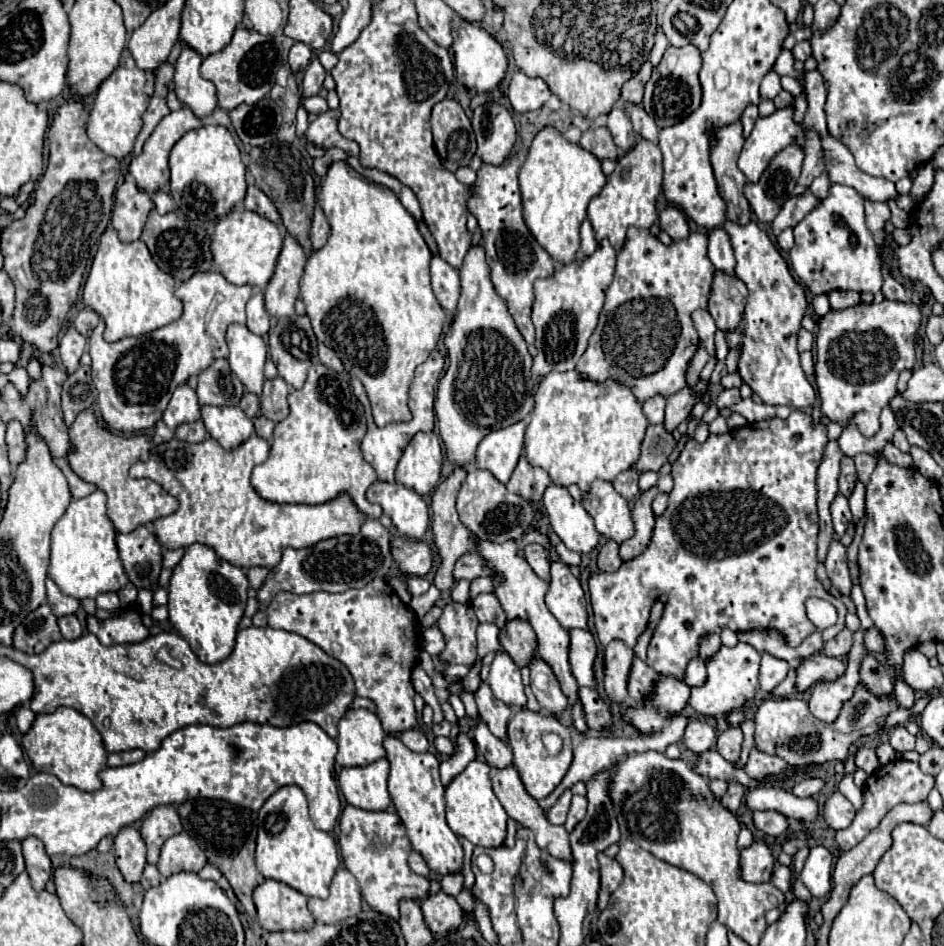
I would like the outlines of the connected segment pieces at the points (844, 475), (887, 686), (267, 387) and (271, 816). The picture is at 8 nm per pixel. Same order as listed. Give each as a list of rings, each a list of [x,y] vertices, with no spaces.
[[[844,457],[840,467],[842,467],[842,471],[840,471],[840,491],[842,491],[842,495],[850,497],[852,491],[854,491],[854,485],[856,485],[856,467],[854,467],[854,461],[850,457]]]
[[[866,655],[860,669],[860,681],[874,693],[874,695],[888,695],[892,693],[892,669],[882,665],[872,655]]]
[[[282,377],[264,381],[264,391],[260,395],[260,411],[272,421],[282,421],[288,411],[288,385]]]
[[[284,785],[266,799],[266,803],[258,811],[258,839],[256,839],[256,867],[266,879],[282,881],[282,883],[302,891],[306,897],[326,899],[330,879],[334,877],[338,865],[340,865],[338,845],[330,833],[314,827],[314,823],[308,815],[306,795],[298,785]]]

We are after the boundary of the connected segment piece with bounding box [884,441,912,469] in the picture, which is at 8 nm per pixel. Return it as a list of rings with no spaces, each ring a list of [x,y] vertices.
[[[890,441],[886,443],[886,447],[884,447],[884,457],[890,461],[890,463],[894,463],[894,465],[898,465],[898,467],[910,467],[912,465],[912,461],[910,461],[910,455],[908,453],[902,453],[902,451],[898,451]]]

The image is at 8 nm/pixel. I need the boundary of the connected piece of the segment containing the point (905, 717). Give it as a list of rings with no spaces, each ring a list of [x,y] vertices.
[[[899,708],[888,715],[882,727],[886,729],[890,729],[896,726],[895,723],[903,724],[909,720],[910,714],[912,714],[911,710]]]

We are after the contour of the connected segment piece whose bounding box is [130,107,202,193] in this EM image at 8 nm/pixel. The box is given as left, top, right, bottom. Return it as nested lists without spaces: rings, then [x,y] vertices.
[[[186,107],[168,113],[168,115],[156,125],[154,133],[152,133],[152,135],[148,137],[148,141],[144,143],[142,153],[140,153],[138,157],[134,157],[132,163],[130,163],[130,173],[132,173],[132,177],[136,179],[138,187],[142,187],[146,193],[154,193],[154,191],[166,187],[166,183],[170,181],[170,169],[168,169],[170,149],[176,145],[176,141],[178,141],[184,133],[188,133],[188,131],[192,131],[192,129],[198,129],[200,125],[202,125],[202,121],[200,121],[190,109],[186,109]]]

